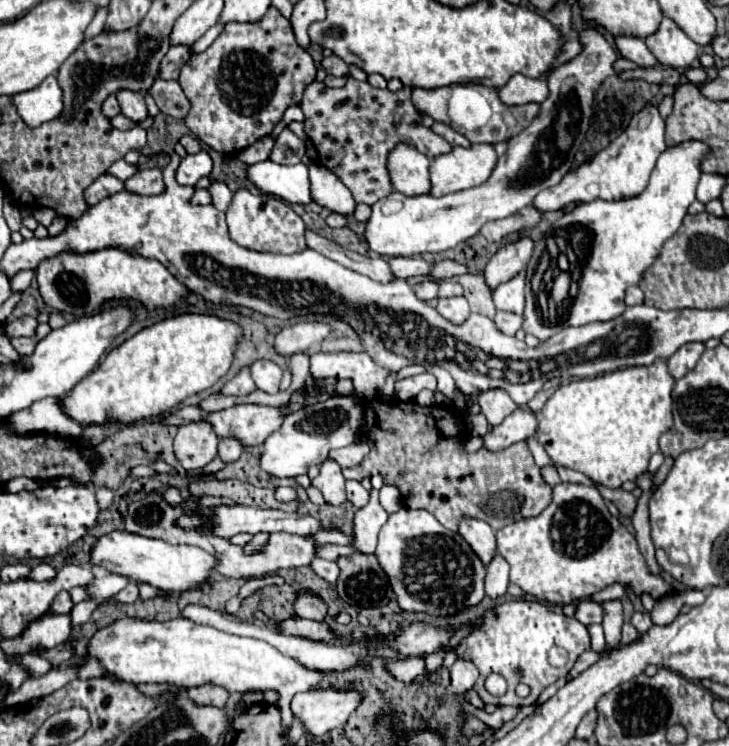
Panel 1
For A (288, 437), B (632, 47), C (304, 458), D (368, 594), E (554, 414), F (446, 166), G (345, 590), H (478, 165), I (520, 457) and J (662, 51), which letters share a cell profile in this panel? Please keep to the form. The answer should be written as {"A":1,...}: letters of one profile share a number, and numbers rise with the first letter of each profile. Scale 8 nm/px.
{"A":1,"B":2,"C":1,"D":3,"E":4,"F":5,"G":3,"H":5,"I":6,"J":7}

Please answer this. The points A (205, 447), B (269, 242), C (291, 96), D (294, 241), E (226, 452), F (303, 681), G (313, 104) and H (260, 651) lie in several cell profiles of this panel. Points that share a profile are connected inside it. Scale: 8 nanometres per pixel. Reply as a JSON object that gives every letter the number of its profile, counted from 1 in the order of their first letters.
{"A":1,"B":2,"C":3,"D":2,"E":4,"F":5,"G":6,"H":5}

